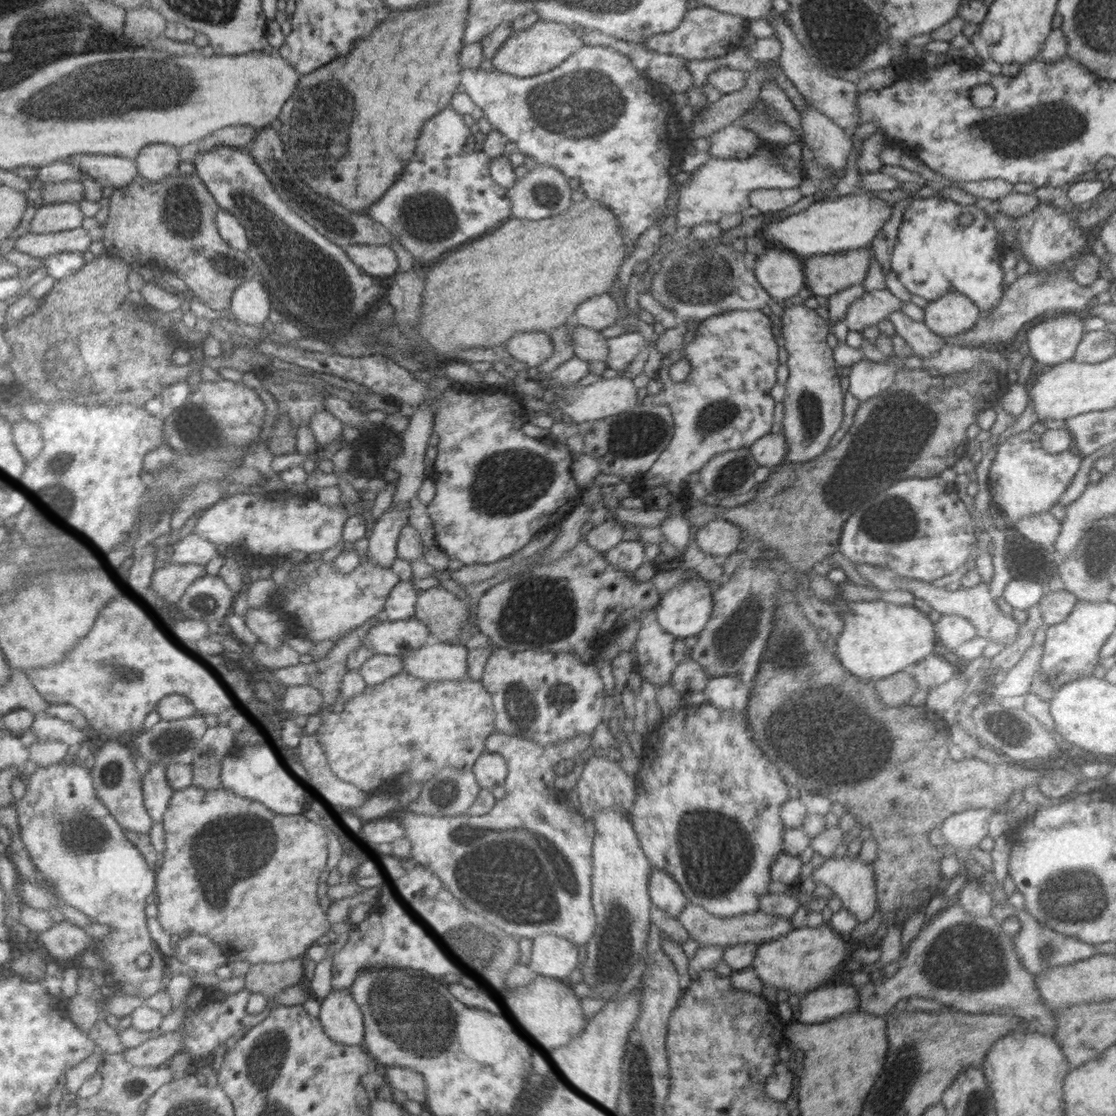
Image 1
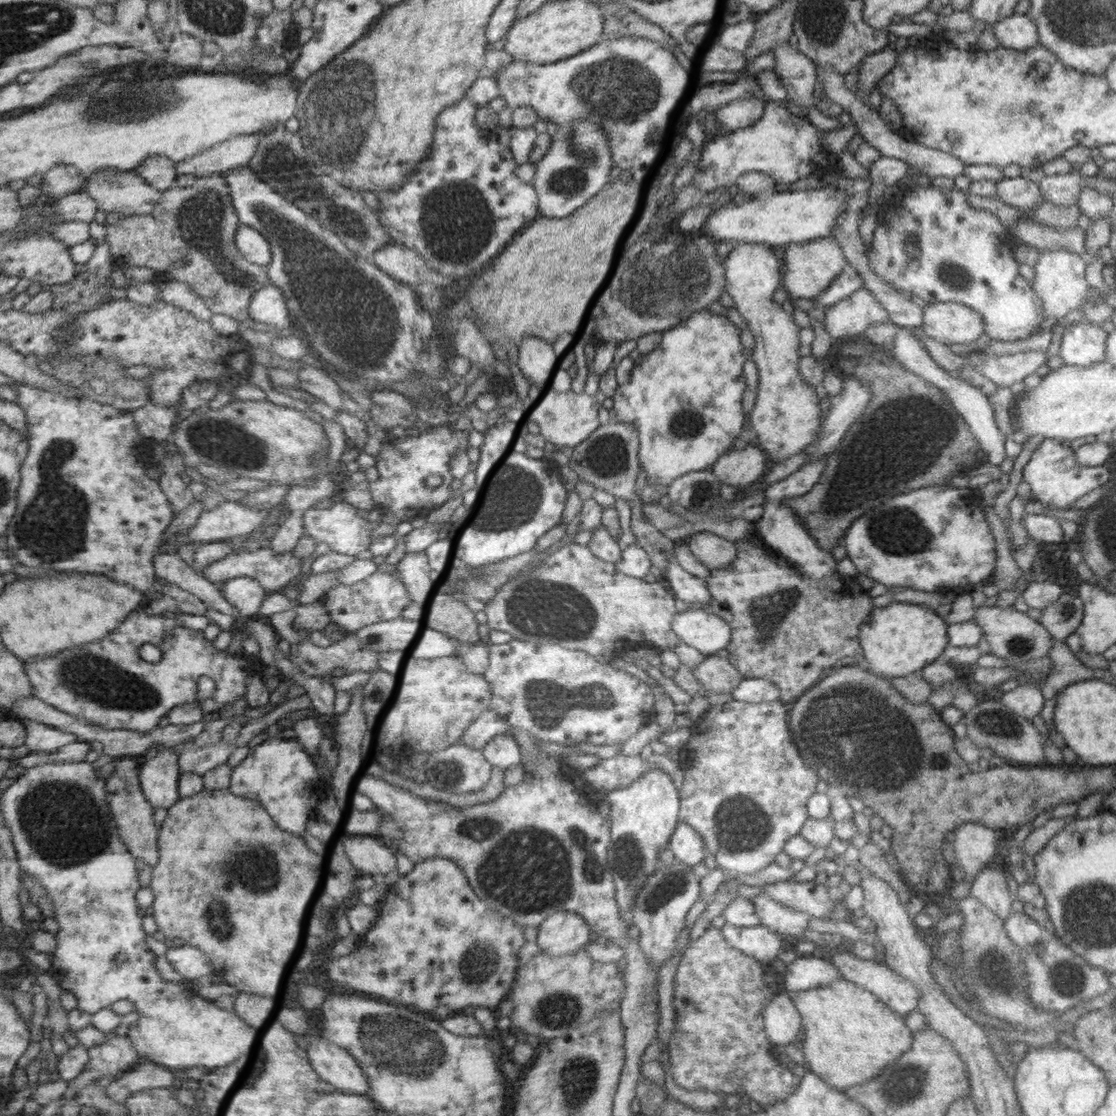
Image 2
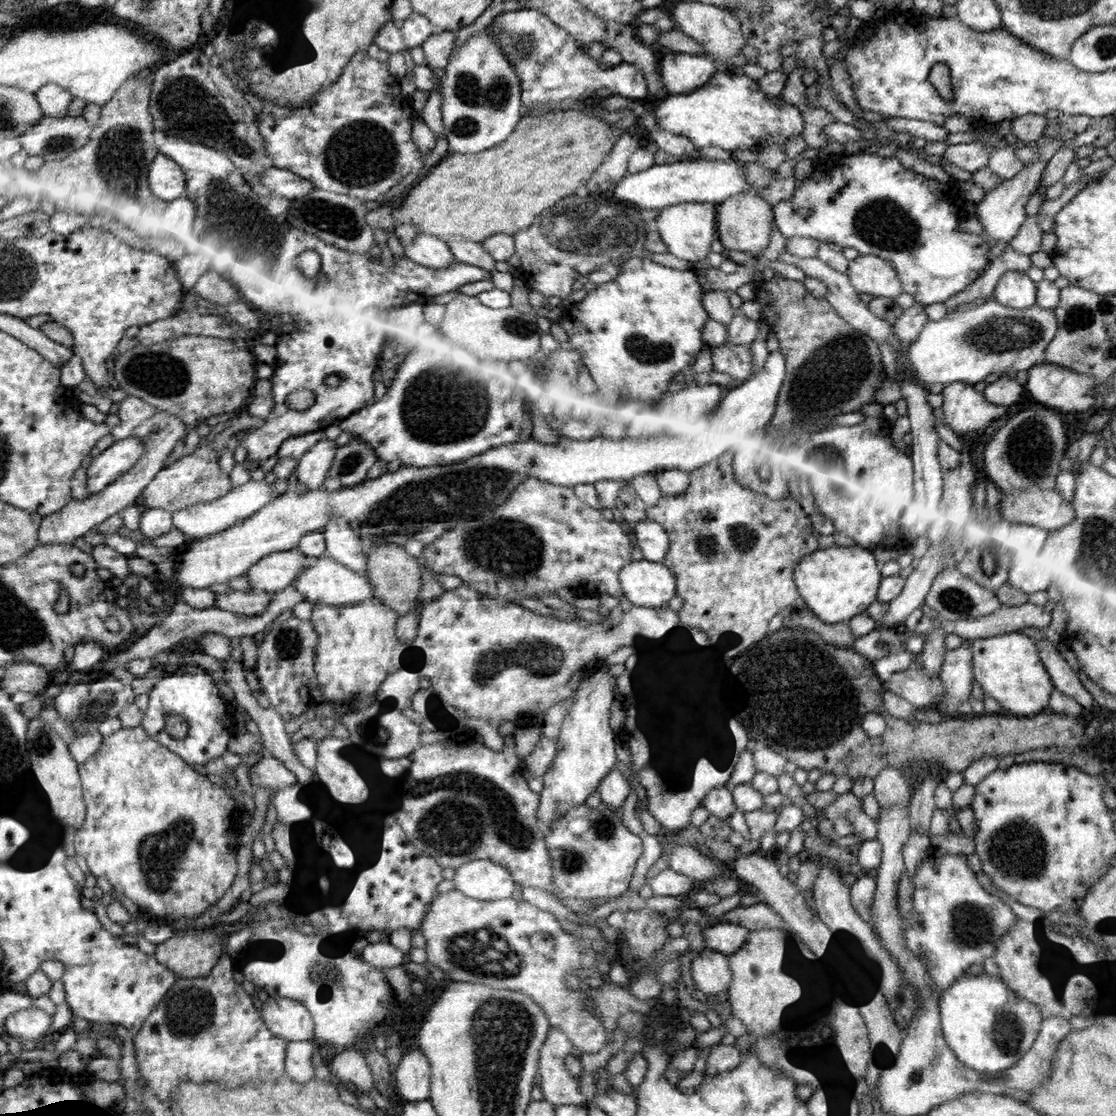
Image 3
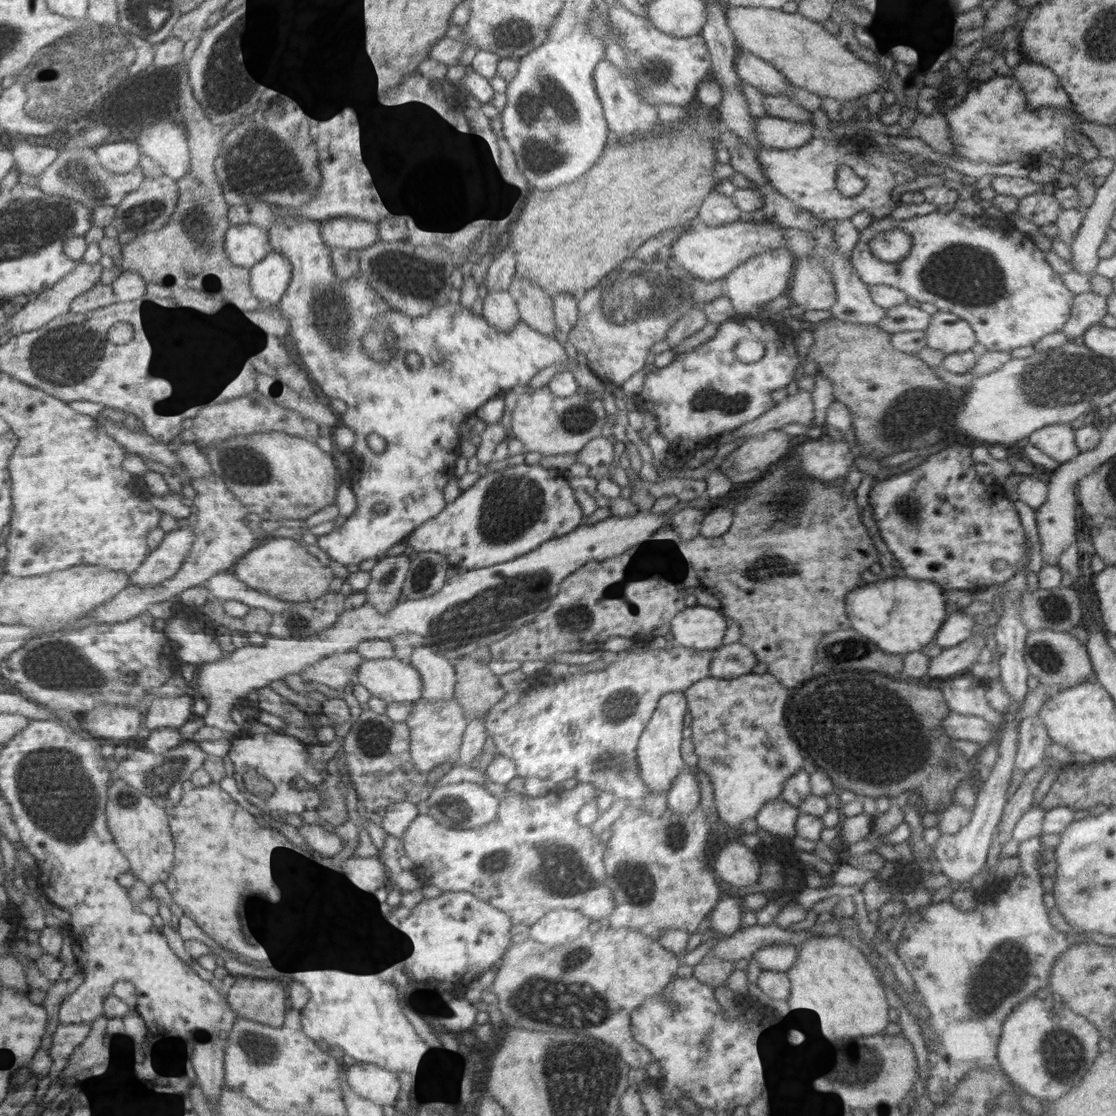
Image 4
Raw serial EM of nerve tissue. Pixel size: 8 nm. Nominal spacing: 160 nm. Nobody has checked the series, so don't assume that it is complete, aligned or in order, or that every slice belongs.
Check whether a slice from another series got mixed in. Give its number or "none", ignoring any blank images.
none

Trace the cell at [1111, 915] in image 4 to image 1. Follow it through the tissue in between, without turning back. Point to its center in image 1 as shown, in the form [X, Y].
[1090, 868]

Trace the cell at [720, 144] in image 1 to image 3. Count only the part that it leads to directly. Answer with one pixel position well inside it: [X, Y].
[682, 72]

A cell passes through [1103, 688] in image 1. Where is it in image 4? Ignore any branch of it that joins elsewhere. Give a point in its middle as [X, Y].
[1084, 718]

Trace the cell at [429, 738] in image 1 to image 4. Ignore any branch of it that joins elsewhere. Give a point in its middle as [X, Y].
[438, 729]

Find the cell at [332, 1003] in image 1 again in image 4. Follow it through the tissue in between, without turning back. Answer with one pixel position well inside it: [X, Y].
[369, 1081]

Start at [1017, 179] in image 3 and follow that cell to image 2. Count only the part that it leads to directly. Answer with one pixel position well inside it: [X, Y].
[1061, 285]

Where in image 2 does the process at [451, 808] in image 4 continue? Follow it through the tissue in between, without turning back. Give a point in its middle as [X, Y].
[463, 769]

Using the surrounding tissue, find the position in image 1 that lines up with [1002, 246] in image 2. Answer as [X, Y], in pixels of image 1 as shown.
[1001, 256]

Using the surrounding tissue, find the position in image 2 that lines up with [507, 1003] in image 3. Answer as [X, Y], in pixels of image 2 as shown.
[582, 1053]

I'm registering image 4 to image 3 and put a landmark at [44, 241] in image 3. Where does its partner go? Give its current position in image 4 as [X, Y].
[107, 315]

